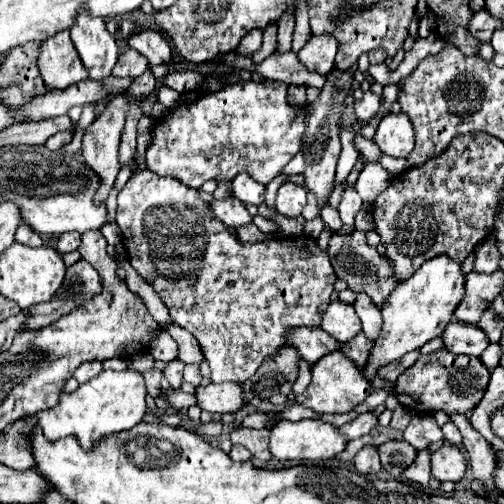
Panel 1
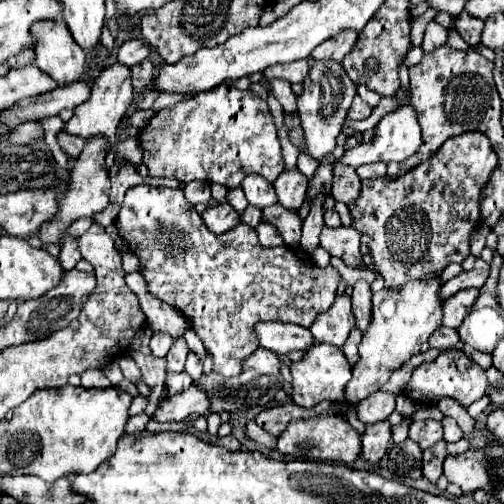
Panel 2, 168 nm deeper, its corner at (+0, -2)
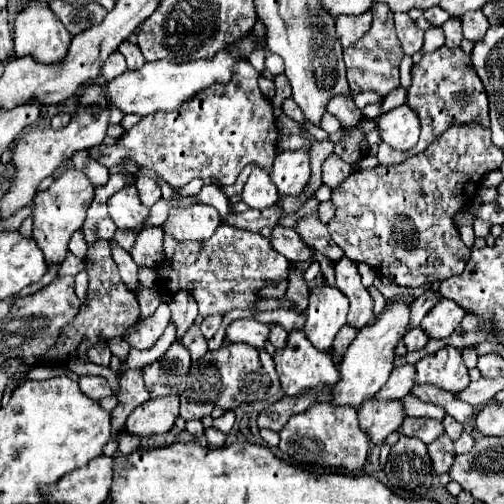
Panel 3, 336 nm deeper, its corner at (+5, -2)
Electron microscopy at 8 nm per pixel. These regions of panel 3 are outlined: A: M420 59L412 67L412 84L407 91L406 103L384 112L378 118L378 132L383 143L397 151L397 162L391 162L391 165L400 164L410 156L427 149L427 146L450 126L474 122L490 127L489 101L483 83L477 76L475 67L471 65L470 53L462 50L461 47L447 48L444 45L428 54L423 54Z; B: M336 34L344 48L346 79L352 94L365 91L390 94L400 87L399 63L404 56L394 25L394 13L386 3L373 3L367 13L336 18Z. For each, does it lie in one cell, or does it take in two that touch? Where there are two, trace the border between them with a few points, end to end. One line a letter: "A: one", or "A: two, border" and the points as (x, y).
A: two, border (405, 103), (418, 116), (420, 125), (419, 136), (412, 147), (397, 151)
B: two, border (370, 10), (372, 13), (370, 27), (357, 41), (344, 49)

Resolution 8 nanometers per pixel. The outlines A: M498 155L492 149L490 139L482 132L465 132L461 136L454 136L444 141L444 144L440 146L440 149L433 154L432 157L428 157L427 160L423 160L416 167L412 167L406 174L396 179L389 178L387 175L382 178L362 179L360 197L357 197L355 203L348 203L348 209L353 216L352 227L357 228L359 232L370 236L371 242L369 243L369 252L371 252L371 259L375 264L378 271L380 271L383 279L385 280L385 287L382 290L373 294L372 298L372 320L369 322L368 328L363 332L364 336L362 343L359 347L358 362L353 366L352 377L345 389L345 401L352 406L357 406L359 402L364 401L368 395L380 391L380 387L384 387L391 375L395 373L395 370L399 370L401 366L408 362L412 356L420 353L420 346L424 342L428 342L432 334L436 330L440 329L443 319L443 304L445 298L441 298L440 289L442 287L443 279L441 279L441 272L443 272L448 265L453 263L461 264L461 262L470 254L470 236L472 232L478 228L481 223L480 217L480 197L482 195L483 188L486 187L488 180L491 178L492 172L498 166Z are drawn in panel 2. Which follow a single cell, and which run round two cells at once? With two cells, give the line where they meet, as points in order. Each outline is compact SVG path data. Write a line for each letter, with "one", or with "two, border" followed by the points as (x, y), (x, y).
A: two, border (440, 274), (437, 273), (424, 278), (413, 278), (402, 285), (385, 287)

